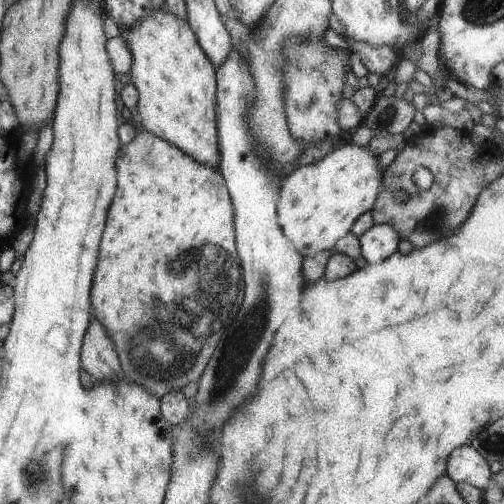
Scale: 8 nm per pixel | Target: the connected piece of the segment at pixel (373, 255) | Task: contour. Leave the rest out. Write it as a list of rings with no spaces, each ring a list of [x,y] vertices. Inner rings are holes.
[[[373,224],[359,237],[359,248],[366,262],[378,264],[398,250],[400,239],[400,233],[391,224]]]

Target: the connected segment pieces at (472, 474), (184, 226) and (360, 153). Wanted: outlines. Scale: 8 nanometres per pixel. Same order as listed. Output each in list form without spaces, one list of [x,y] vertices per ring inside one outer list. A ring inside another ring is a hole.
[[[468,444],[452,450],[446,463],[446,472],[450,480],[456,484],[470,484],[470,486],[485,490],[492,480],[488,463],[484,460],[484,456],[480,456],[480,453]]]
[[[138,130],[137,136],[129,144],[121,146],[116,156],[116,172],[118,172],[118,190],[112,200],[112,206],[108,210],[106,230],[100,244],[100,258],[98,268],[94,274],[92,284],[92,312],[100,324],[104,324],[106,334],[114,342],[114,348],[119,356],[122,370],[125,376],[144,386],[152,396],[161,399],[168,392],[182,391],[187,399],[195,396],[198,391],[198,379],[208,366],[208,360],[212,352],[216,350],[216,344],[236,318],[242,298],[244,298],[244,278],[242,278],[242,264],[236,248],[236,231],[234,220],[234,205],[222,174],[214,171],[211,167],[203,166],[194,161],[191,156],[184,155],[176,146],[169,144],[165,139],[157,138],[150,132]]]
[[[346,138],[323,158],[300,165],[283,180],[277,214],[282,234],[306,257],[333,250],[339,238],[351,232],[358,216],[374,206],[382,191],[384,170],[369,146],[358,146]]]

